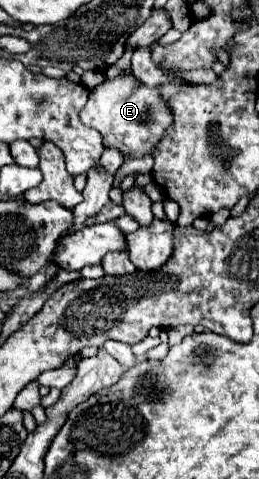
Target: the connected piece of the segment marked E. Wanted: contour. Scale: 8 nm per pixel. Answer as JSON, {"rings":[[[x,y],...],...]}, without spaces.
{"rings":[[[132,73],[104,79],[98,87],[94,87],[86,107],[80,111],[80,119],[84,125],[100,131],[104,145],[118,149],[124,159],[142,159],[146,155],[154,155],[164,131],[174,121],[172,107],[162,99],[160,87],[148,87]]]}

